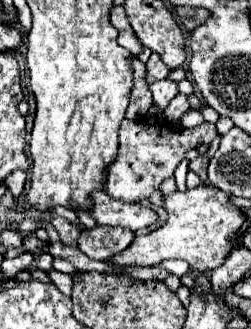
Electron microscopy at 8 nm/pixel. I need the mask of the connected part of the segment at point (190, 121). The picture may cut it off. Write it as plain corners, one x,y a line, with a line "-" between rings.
191,108
179,121
185,128
194,128
203,123
204,119
198,110

